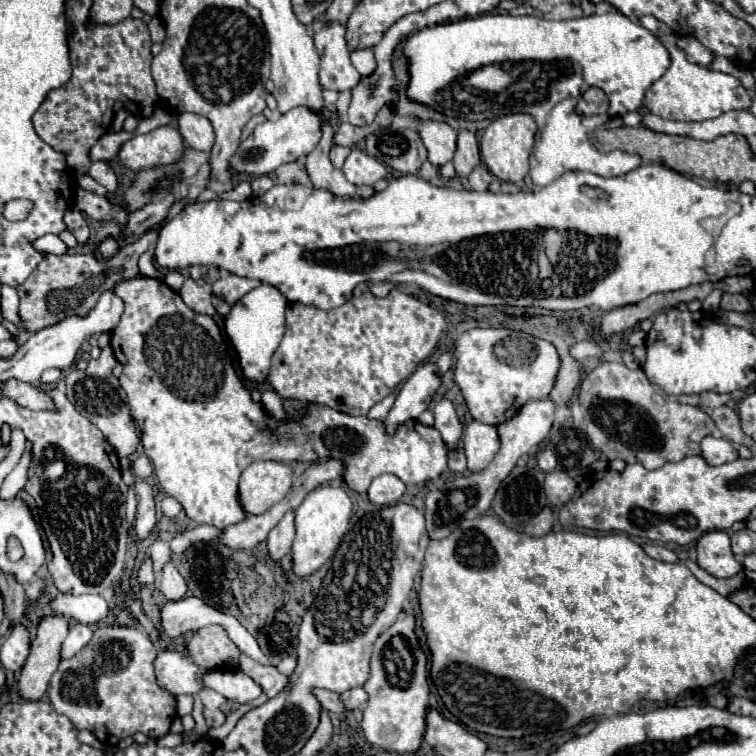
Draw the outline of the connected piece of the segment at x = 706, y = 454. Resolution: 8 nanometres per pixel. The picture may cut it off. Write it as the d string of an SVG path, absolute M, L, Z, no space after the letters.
M706 436L700 446L702 446L702 458L710 466L720 466L720 464L726 464L726 462L732 462L732 460L738 458L736 448L726 438Z

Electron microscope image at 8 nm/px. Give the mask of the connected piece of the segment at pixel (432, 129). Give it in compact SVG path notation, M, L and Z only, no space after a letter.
M416 122L424 146L428 148L428 160L434 166L442 166L454 158L458 132L444 122Z

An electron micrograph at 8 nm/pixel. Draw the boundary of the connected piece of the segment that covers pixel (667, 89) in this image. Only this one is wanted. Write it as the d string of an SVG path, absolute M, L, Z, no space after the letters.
M644 16L640 20L640 24L644 28L648 28L650 32L654 32L670 52L670 68L666 70L666 74L660 80L656 80L646 90L644 104L652 114L656 114L660 118L666 118L666 120L702 122L702 120L718 118L720 114L730 112L730 110L750 110L752 96L740 84L738 78L730 76L730 74L708 70L704 66L698 66L698 64L690 64L686 60L684 52L676 46L677 35L666 24L662 24L660 20L656 20L652 16Z

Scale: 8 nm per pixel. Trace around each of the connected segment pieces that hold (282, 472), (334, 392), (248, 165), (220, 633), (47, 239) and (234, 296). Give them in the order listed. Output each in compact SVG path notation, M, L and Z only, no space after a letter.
M256 460L240 476L240 502L244 512L262 514L280 502L292 486L292 468L276 460Z
M370 284L364 286L360 296L350 298L346 304L334 310L318 310L300 302L292 302L286 306L286 334L272 356L266 382L282 398L318 402L350 416L366 416L376 402L394 392L396 386L404 382L418 368L418 364L432 354L445 324L442 312L416 300L414 296L394 288L388 296L378 298L370 292Z
M308 106L292 108L290 112L282 114L278 120L274 120L274 122L266 120L264 124L256 126L252 136L240 144L230 166L234 170L246 172L246 174L256 174L256 176L270 174L280 164L294 162L300 156L308 156L318 146L318 142L322 138L322 126L328 122L332 122L332 112L328 108L318 110L318 112L314 108L308 108Z
M206 626L192 634L188 640L190 658L194 664L210 668L238 668L238 656L242 654L238 646L228 638L222 626Z
M46 234L46 236L38 238L34 242L34 246L36 246L38 252L48 252L48 254L58 254L58 256L68 252L68 246L58 236L54 236L54 234Z
M220 278L212 284L212 292L214 296L226 300L230 306L236 304L244 294L248 294L250 290L254 290L256 286L260 286L260 280L250 280L250 278Z

